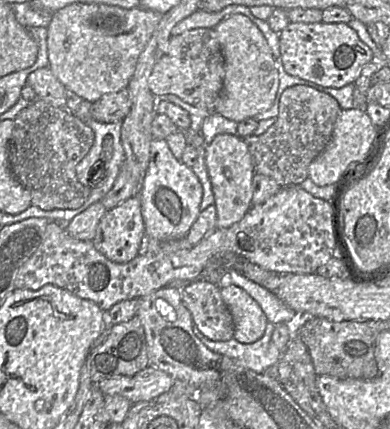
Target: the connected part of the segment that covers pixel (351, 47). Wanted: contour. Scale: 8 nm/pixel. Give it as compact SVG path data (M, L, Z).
M289 23L278 36L285 72L319 86L339 89L353 84L360 69L373 61L371 49L346 23Z

